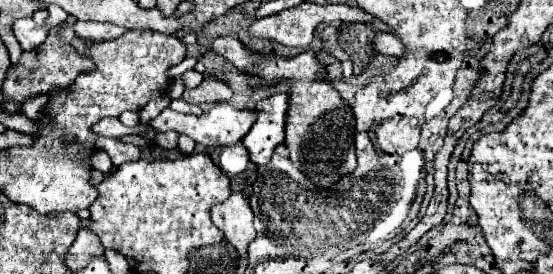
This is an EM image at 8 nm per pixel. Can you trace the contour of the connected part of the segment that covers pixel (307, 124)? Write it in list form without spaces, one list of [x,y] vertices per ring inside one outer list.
[[[236,35],[218,37],[212,45],[216,55],[222,55],[238,69],[246,73],[256,73],[266,77],[266,81],[292,81],[290,89],[290,109],[286,119],[286,147],[290,151],[290,161],[319,189],[330,189],[344,175],[356,169],[354,153],[354,115],[348,103],[340,99],[336,89],[320,79],[316,73],[322,67],[312,51],[304,51],[292,59],[282,57],[260,57],[252,55]]]

